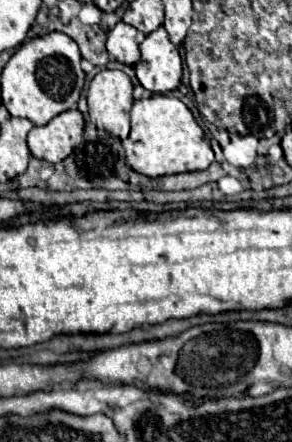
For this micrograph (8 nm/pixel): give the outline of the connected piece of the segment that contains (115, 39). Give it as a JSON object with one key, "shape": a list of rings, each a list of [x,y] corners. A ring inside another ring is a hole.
{"shape":[[[117,22],[117,26],[107,34],[107,52],[111,54],[111,58],[127,66],[135,66],[139,62],[139,44],[143,42],[143,38],[145,34],[137,28],[125,22]]]}

